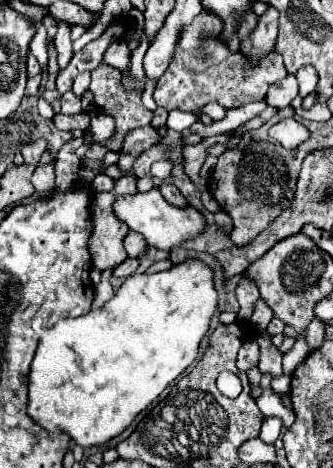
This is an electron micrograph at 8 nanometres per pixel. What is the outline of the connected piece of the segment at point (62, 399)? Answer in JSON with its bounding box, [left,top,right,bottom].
[28,259,218,447]

